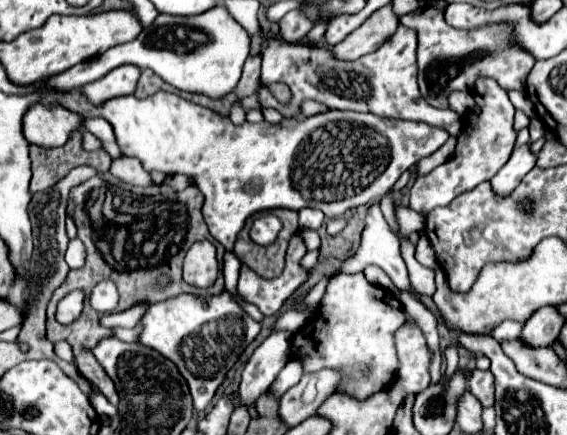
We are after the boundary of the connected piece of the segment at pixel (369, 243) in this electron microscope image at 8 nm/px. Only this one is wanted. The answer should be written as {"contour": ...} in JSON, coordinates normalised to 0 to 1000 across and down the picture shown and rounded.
{"contour":[[[660,469],[649,483],[646,524],[638,533],[638,566],[631,570],[631,579],[621,593],[614,593],[607,602],[600,625],[628,630],[628,625],[638,625],[649,607],[670,611],[705,667],[730,671],[723,657],[723,644],[720,644],[716,607],[705,589],[702,547],[695,543],[684,510],[677,506],[667,469]]]}

